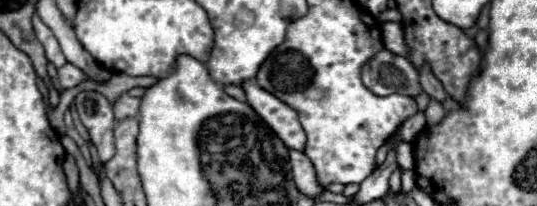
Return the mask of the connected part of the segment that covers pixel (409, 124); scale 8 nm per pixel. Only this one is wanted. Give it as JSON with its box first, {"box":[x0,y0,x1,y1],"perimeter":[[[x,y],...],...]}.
{"box":[397,111,425,143],"perimeter":[[[417,111],[415,115],[411,115],[409,119],[403,121],[397,143],[401,143],[401,141],[413,141],[413,137],[415,137],[419,131],[423,131],[423,129],[425,129],[425,113],[423,113],[423,111]]]}

